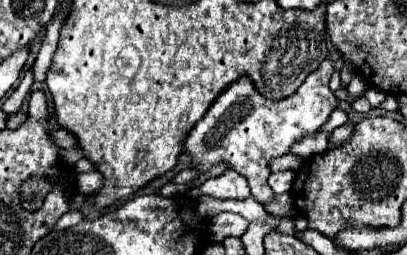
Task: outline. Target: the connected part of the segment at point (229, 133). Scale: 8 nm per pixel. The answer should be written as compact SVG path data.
M328 59L322 61L322 65L308 75L308 79L292 97L282 99L278 103L264 99L246 77L232 83L224 93L220 93L208 113L188 133L186 151L190 153L194 165L206 173L218 161L230 163L234 171L248 179L252 197L262 205L268 203L274 197L272 189L266 183L270 175L268 161L272 157L288 153L294 141L316 133L334 111L336 97L328 87L332 71L332 63Z

